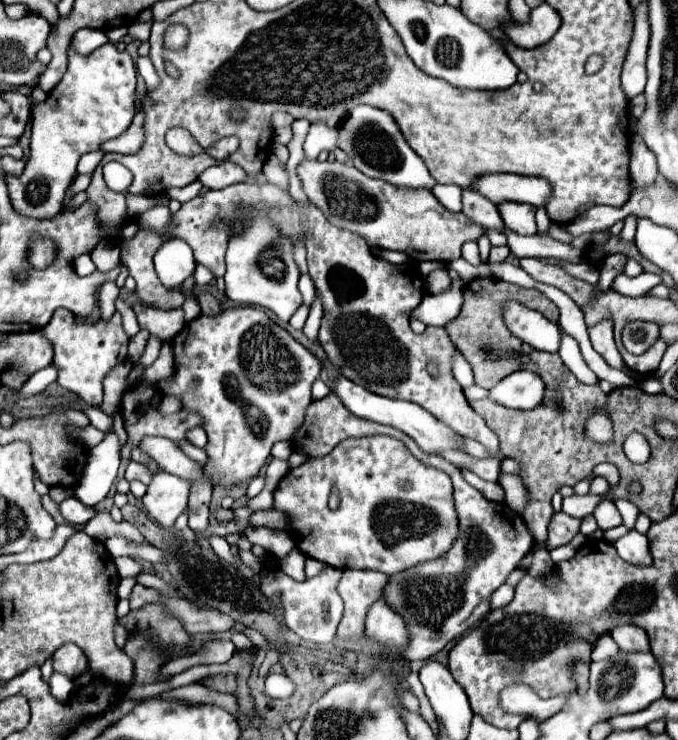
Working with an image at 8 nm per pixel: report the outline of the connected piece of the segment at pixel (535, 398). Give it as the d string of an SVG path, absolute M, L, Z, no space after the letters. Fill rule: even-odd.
M514 371L488 391L488 399L508 409L534 409L542 397L544 383L532 371Z

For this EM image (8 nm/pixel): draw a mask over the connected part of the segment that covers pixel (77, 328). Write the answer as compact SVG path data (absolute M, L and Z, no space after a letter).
M58 309L42 331L44 335L48 335L48 339L52 339L54 345L54 365L58 369L58 383L64 389L76 393L88 405L102 403L102 379L117 361L126 359L128 343L124 341L120 313L116 311L108 321L98 319L96 323L90 321L80 323L80 319L76 321L76 315L72 315L70 311Z

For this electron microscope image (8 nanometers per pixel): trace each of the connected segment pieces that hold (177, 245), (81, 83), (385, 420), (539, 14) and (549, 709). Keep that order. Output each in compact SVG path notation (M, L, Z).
M174 239L164 243L154 255L156 273L164 287L176 289L180 287L196 269L196 259L188 243Z
M112 43L98 47L90 55L78 55L74 49L68 49L68 71L64 79L54 87L54 91L50 91L50 97L44 103L34 107L32 153L26 163L26 169L20 177L6 175L10 201L18 215L30 219L50 219L64 209L64 195L76 175L80 155L88 151L98 151L104 141L122 135L130 127L132 117L136 115L134 93L136 93L136 67L126 51L118 51Z
M338 375L334 379L332 393L338 395L338 399L344 403L344 407L350 413L354 413L354 415L358 415L362 419L370 419L370 421L376 421L376 423L382 423L382 425L392 425L392 427L404 431L406 435L410 435L422 447L422 451L426 451L430 455L432 453L438 455L440 451L446 451L446 449L460 449L460 445L462 445L460 435L456 435L450 427L444 427L444 423L438 423L438 419L434 415L428 415L428 411L424 411L416 403L400 401L400 399L388 399L388 397L376 395L376 393L366 391L364 387L352 383L350 379L346 379L342 375Z
M542 3L540 7L532 9L528 23L512 23L506 27L506 35L510 41L518 47L532 49L540 43L546 43L554 31L560 27L560 15L556 9L552 9L548 3Z
M514 683L514 685L508 685L506 689L502 689L500 707L508 713L524 715L526 719L546 721L548 717L552 717L560 711L566 697L568 695L558 695L552 699L540 699L528 685Z

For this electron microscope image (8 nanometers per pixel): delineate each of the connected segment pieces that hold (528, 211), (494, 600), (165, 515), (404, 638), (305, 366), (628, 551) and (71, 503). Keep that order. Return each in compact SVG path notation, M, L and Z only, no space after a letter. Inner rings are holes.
M502 203L498 205L502 221L516 233L520 235L536 235L536 221L534 221L534 213L536 207L534 205L526 205L526 203Z
M503 584L500 586L490 598L490 607L492 610L504 607L514 598L515 587Z
M158 469L152 483L148 485L146 495L142 497L142 503L162 527L172 527L176 517L188 509L190 487L190 481Z
M380 597L366 615L366 633L384 645L404 647L408 643L408 629L404 619L400 619Z
M256 307L226 309L218 317L200 315L186 323L170 345L176 373L170 381L158 383L158 387L162 395L178 397L182 409L202 417L202 429L208 433L208 443L204 447L208 461L202 465L204 479L218 487L232 487L254 479L266 465L272 445L276 441L290 441L304 421L306 407L312 403L310 387L320 375L320 361Z
M628 531L624 537L614 541L614 549L618 555L628 563L652 563L652 557L648 555L648 539L646 535L638 531Z
M76 497L62 501L60 503L60 513L72 525L84 525L84 523L88 523L96 515L96 511L92 507L80 503Z

